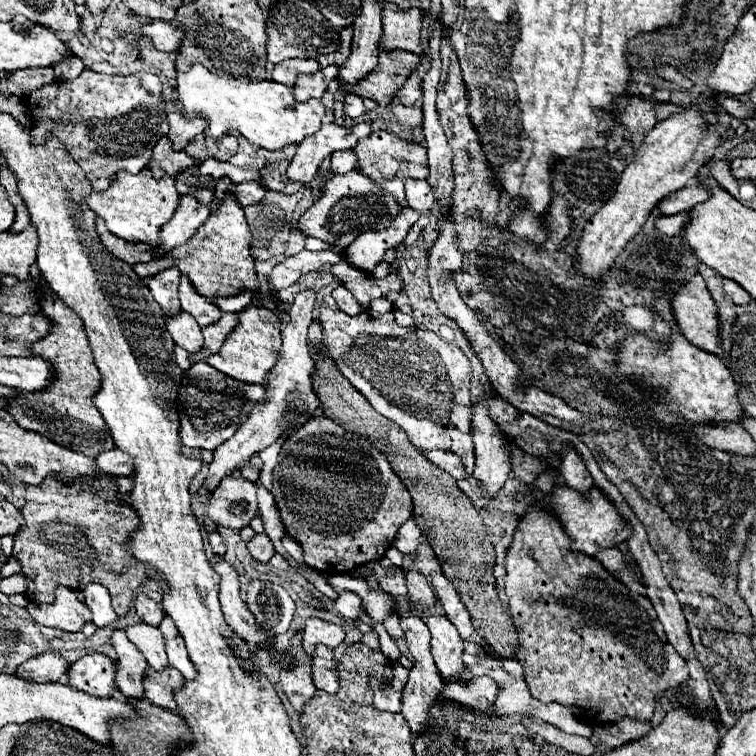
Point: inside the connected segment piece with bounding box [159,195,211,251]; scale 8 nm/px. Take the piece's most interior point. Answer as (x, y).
(190, 214)

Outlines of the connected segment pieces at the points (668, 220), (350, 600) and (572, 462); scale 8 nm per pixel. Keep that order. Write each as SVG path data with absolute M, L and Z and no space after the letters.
M677 213L677 215L667 215L667 217L659 217L657 219L657 229L663 233L663 235L667 235L667 237L671 237L671 235L677 235L687 223L689 223L689 213Z
M349 591L340 593L337 603L333 603L331 607L337 609L337 613L347 621L361 621L361 613L365 611L365 603L361 601L361 597L355 593L349 593Z
M565 443L565 447L563 447L563 457L561 457L561 463L559 463L559 473L563 475L565 485L573 487L581 495L587 495L587 491L591 491L595 487L587 467L583 465L581 457L577 455L577 451L569 443Z

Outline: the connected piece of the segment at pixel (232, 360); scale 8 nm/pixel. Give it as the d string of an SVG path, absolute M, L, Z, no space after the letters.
M247 307L245 311L239 313L239 325L229 333L229 339L225 339L223 347L219 353L211 355L207 363L215 367L217 371L243 381L243 383L265 383L265 375L273 369L273 363L277 361L277 347L281 347L281 329L279 329L279 317L265 309L265 307Z

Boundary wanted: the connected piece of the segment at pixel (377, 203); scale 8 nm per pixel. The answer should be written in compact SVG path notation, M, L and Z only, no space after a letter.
M349 171L345 175L335 175L325 187L319 201L309 207L299 219L299 229L305 237L317 237L329 245L347 247L365 231L387 229L395 217L403 211L403 205L385 193L377 183L373 183L361 171Z

